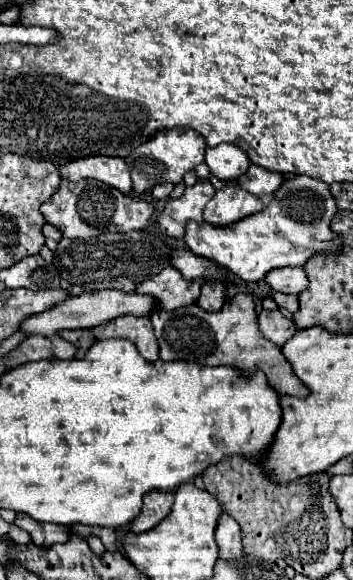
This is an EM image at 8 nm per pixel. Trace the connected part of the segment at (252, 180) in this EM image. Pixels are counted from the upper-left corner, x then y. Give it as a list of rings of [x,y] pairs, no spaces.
[[[250,165],[248,171],[238,179],[238,183],[240,183],[240,187],[244,187],[252,195],[264,195],[264,193],[278,191],[278,187],[284,179],[286,177],[276,171],[268,171],[268,169]]]

